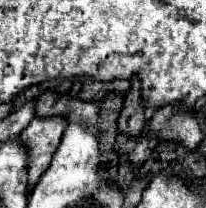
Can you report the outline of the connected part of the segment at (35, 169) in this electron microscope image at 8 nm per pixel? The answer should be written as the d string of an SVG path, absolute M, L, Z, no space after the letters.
M34 118L20 134L24 148L28 148L28 188L34 188L50 166L66 124L62 118Z

